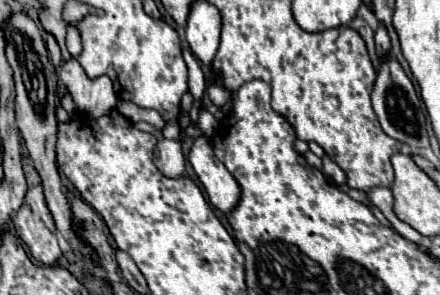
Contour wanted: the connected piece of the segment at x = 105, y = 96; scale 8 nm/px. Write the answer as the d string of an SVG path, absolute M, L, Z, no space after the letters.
M76 59L62 63L60 79L68 87L76 107L84 113L90 113L92 117L110 113L110 109L114 109L118 103L110 77L86 77L86 71L78 65Z

